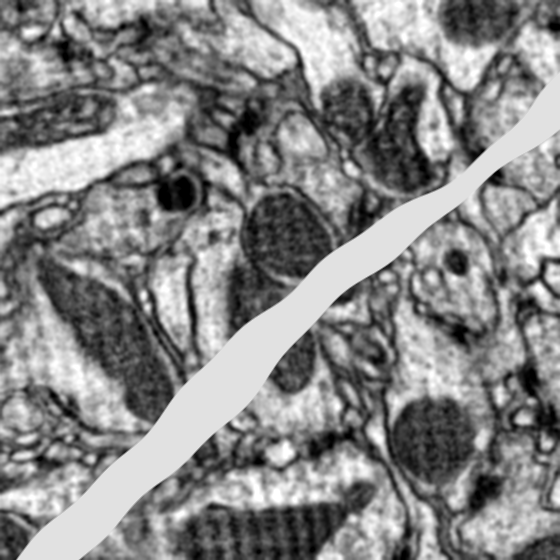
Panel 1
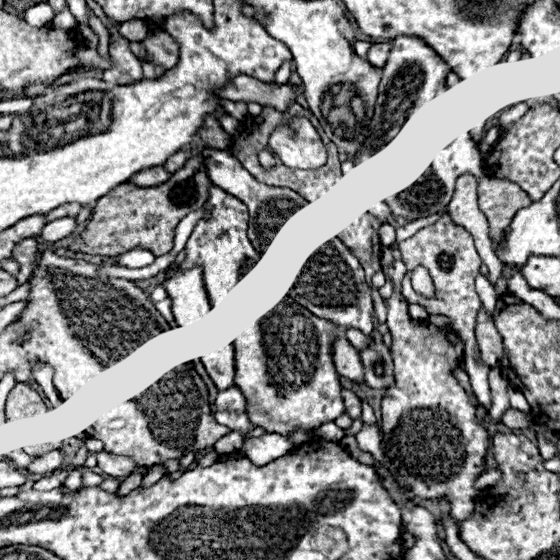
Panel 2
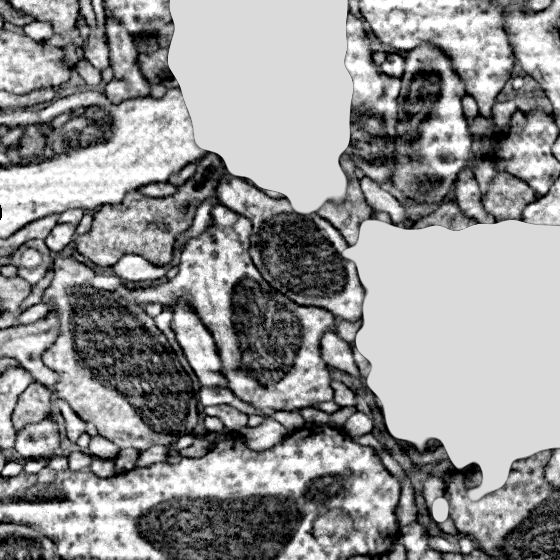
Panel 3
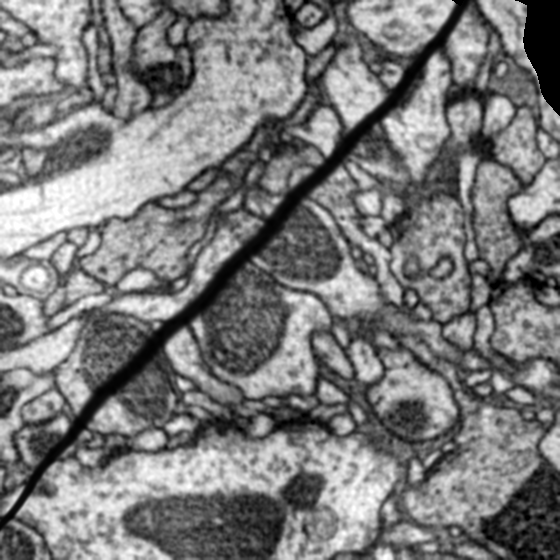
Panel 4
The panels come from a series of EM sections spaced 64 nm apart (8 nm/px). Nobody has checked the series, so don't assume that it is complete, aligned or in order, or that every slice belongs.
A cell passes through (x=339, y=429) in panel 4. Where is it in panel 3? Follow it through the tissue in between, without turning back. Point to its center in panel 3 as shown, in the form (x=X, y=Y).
(x=359, y=425)

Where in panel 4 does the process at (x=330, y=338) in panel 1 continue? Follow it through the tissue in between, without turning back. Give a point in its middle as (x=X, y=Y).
(x=325, y=348)

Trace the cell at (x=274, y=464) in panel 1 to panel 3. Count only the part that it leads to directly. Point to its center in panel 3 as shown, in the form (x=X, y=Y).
(x=272, y=433)

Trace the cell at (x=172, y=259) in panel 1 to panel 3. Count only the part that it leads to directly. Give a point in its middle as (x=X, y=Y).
(x=198, y=344)

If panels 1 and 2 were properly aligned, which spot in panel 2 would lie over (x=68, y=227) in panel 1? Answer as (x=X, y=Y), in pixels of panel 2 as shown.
(x=78, y=237)

